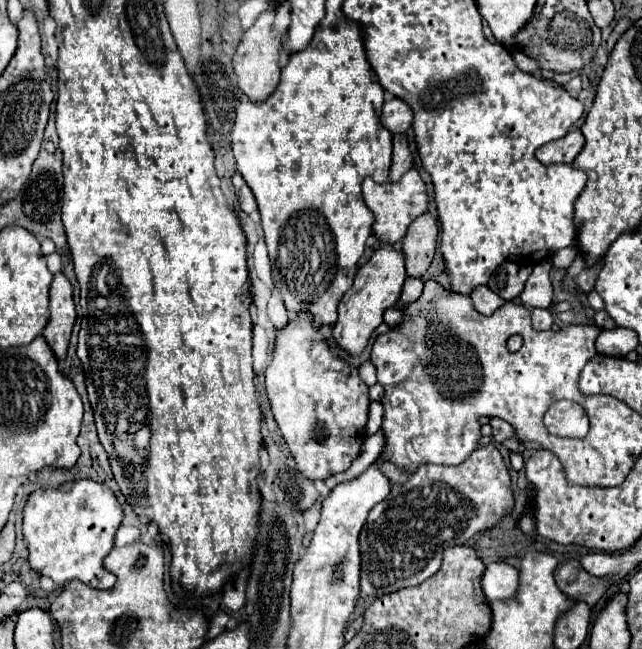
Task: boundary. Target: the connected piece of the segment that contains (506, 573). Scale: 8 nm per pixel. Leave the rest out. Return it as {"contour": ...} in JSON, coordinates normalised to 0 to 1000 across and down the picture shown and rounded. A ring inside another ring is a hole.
{"contour":[[[762,867],[749,889],[749,904],[762,926],[796,923],[808,904],[808,880],[790,867]]]}

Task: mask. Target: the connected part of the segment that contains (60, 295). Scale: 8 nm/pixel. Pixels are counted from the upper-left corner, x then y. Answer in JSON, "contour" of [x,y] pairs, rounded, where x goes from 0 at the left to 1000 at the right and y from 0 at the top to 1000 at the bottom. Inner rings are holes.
{"contour":[[[89,421],[79,436],[76,476],[79,476],[79,492],[67,510],[67,522],[79,535],[83,547],[92,556],[98,556],[104,547],[111,507],[120,492],[117,467],[114,467],[114,445],[111,445],[107,430],[98,421]]]}

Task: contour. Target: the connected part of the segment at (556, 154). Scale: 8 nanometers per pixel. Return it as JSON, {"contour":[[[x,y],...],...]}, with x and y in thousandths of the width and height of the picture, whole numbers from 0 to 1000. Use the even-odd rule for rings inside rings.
{"contour":[[[889,202],[880,211],[836,230],[836,245],[843,251],[889,251],[899,242],[899,236],[905,233],[908,220],[911,214],[905,202]]]}

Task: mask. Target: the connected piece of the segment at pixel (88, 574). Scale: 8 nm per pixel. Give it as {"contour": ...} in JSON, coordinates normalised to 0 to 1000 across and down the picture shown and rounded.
{"contour":[[[123,738],[111,757],[73,753],[48,760],[36,784],[36,827],[45,846],[45,871],[61,889],[76,889],[89,904],[120,892],[145,908],[173,908],[179,886],[160,877],[164,855],[176,846],[176,827],[192,787],[164,744]]]}

